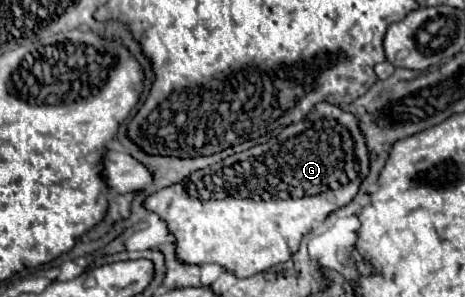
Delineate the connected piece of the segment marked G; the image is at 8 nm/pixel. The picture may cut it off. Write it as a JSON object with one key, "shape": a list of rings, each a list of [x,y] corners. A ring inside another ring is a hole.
{"shape":[[[323,101],[303,121],[285,127],[271,141],[149,195],[145,207],[167,221],[169,231],[177,237],[181,261],[219,263],[237,277],[251,277],[291,259],[301,239],[317,223],[349,205],[367,179],[369,163],[359,119]]]}

